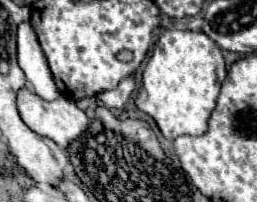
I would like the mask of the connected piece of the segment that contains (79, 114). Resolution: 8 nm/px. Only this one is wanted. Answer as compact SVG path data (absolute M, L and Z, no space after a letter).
M24 86L18 92L16 104L24 124L36 134L54 140L60 148L66 148L70 140L76 140L88 126L86 112L66 96L60 96L54 102L46 102L40 100L32 88Z

